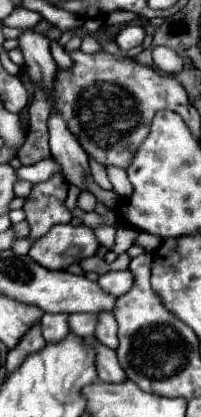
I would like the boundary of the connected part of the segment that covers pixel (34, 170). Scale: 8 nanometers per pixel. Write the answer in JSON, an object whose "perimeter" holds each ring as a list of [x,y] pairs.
{"perimeter":[[[46,157],[42,159],[40,163],[36,165],[30,165],[30,167],[20,167],[18,169],[18,177],[20,179],[26,179],[30,183],[42,183],[42,181],[48,181],[50,177],[62,173],[62,167],[58,165],[58,161],[54,157]]]}

